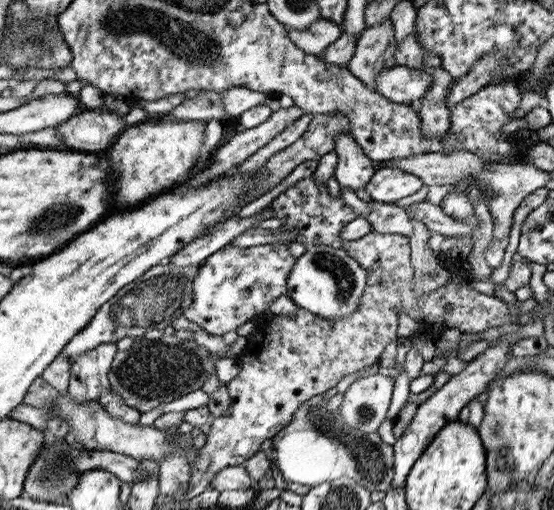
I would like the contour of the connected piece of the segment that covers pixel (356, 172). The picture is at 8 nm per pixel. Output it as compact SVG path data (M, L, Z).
M350 129L337 138L334 150L338 155L334 175L340 187L349 187L355 192L365 188L376 169L373 161L364 154L361 143L355 141Z

